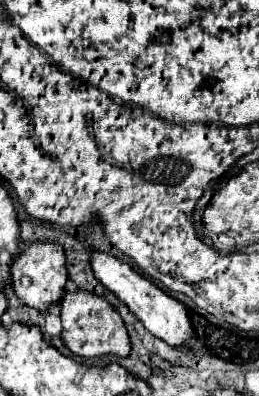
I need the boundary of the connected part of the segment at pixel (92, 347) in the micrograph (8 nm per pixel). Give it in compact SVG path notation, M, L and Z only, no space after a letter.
M66 291L60 303L60 313L62 313L62 327L64 327L62 341L74 355L84 359L96 359L104 355L128 357L130 353L128 331L118 311L104 297L86 291L74 291L74 293Z

